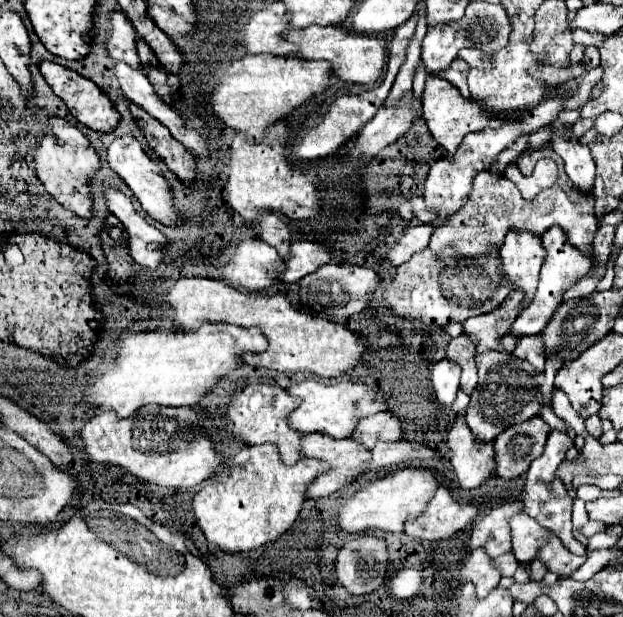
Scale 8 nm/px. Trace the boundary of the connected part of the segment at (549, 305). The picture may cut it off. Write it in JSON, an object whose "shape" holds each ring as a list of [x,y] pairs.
{"shape":[[[549,227],[549,231],[545,231],[543,247],[547,251],[547,257],[539,273],[539,285],[537,285],[535,297],[531,299],[529,307],[525,307],[525,311],[521,311],[521,315],[515,319],[511,327],[513,335],[539,335],[545,329],[545,323],[549,323],[553,311],[561,305],[563,293],[571,285],[575,285],[575,281],[585,277],[593,265],[593,255],[585,255],[583,251],[577,251],[569,243],[569,239],[565,239],[565,231],[561,231],[561,227]]]}

